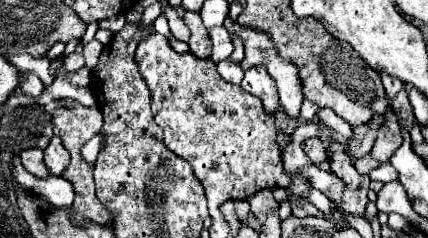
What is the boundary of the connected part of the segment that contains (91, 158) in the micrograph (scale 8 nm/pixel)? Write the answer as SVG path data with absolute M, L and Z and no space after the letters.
M99 132L95 138L91 138L85 146L83 146L83 158L89 162L89 164L93 164L95 162L95 158L97 158L97 154L99 154L99 150L105 146L105 138L103 138L103 134Z

